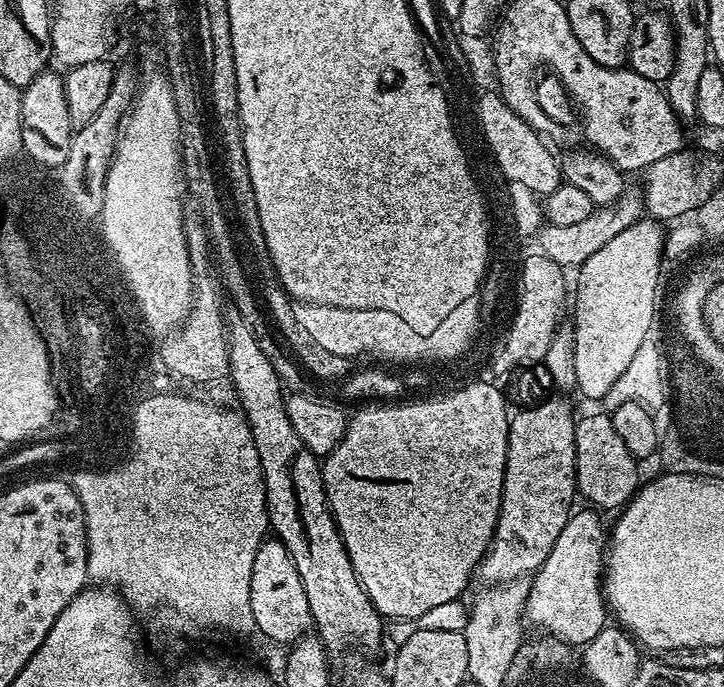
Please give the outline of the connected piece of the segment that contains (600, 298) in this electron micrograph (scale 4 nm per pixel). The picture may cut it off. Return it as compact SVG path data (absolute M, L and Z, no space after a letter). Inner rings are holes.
M642 218L638 223L631 224L630 227L627 227L626 230L618 234L613 241L606 242L606 244L602 246L601 250L592 254L586 262L579 265L576 288L574 284L574 296L576 292L576 308L574 310L572 329L575 334L575 374L572 378L574 384L577 384L581 394L590 400L597 400L598 402L604 398L605 394L609 392L610 386L618 380L622 371L626 370L626 368L630 366L630 361L638 352L638 347L642 346L642 342L649 339L649 336L651 335L650 328L656 312L656 294L658 292L658 282L660 280L660 264L661 262L664 262L663 250L666 234L662 228L663 225L659 221L655 221L651 218Z

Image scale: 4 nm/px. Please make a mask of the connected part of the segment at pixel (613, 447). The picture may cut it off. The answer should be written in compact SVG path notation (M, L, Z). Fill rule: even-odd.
M596 412L593 416L580 416L576 422L576 491L589 500L596 510L620 510L636 495L641 487L638 461L630 454L626 442L614 430L611 415Z

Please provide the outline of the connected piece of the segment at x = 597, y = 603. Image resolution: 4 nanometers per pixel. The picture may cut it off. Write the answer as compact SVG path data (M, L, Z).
M587 510L588 512L573 511L568 517L566 526L562 526L562 534L558 534L558 542L554 542L554 550L550 550L550 554L546 558L546 562L542 562L542 566L537 568L534 575L531 577L531 588L529 590L528 601L525 603L524 615L527 623L533 624L536 630L543 630L545 633L554 635L558 639L564 641L571 646L583 646L589 642L606 627L604 620L604 612L606 616L606 592L602 587L602 573L606 568L606 528L604 532L604 524L600 521L601 513L596 510Z

